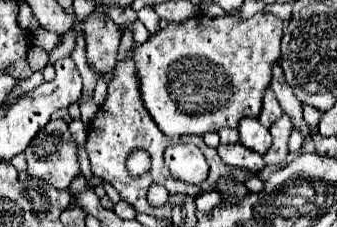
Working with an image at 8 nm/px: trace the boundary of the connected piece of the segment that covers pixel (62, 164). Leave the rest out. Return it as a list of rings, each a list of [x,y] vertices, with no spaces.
[[[50,120],[38,136],[28,144],[26,148],[26,160],[28,160],[28,174],[36,176],[40,180],[46,180],[58,190],[68,190],[70,182],[80,176],[80,162],[78,162],[78,146],[72,140],[68,132],[68,124],[64,120]]]

